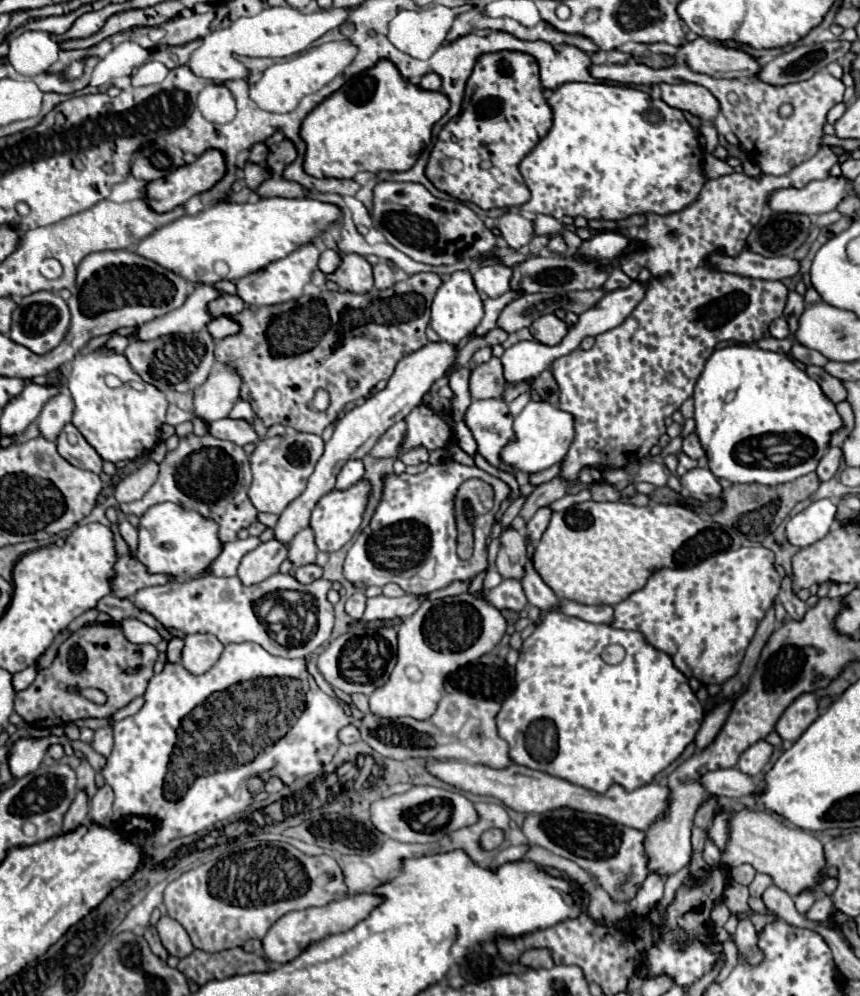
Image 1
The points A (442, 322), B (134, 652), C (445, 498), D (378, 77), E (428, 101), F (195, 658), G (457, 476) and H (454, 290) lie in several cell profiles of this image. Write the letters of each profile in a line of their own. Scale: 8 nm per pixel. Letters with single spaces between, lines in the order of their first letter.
A H
B
C G
D E
F

